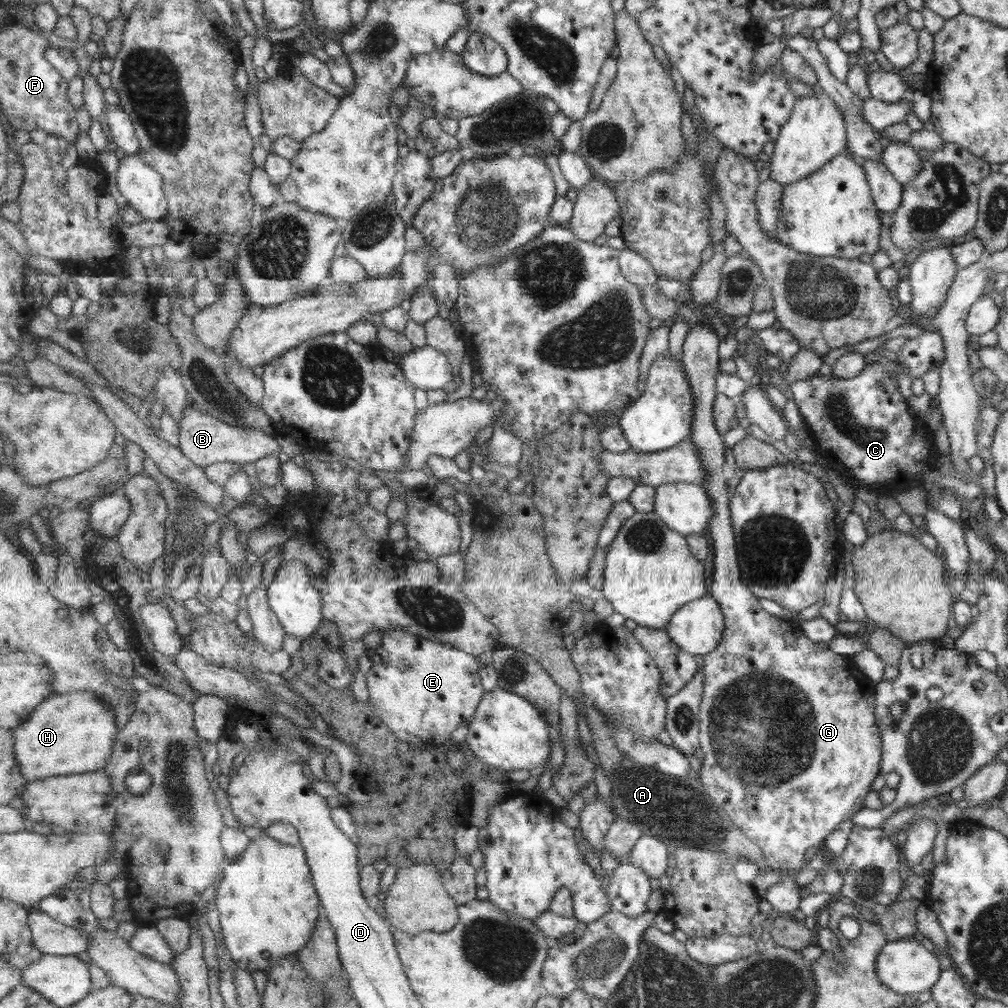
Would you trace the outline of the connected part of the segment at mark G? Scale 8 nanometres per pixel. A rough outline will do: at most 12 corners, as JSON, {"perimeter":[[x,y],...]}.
{"perimeter":[[717,334],[682,361],[712,502],[707,797],[769,869],[863,808],[875,683],[741,584],[712,421]]}

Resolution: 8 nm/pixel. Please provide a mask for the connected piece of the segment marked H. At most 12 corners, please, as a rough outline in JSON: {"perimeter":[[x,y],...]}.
{"perimeter":[[92,691],[55,694],[13,729],[24,778],[104,769],[119,735]]}

